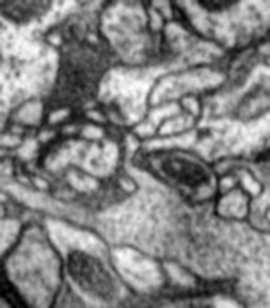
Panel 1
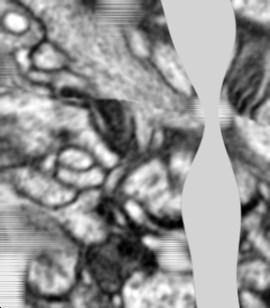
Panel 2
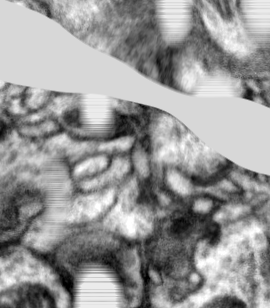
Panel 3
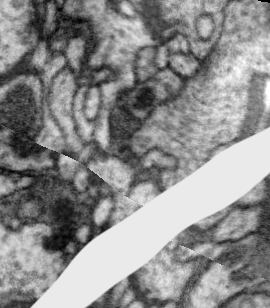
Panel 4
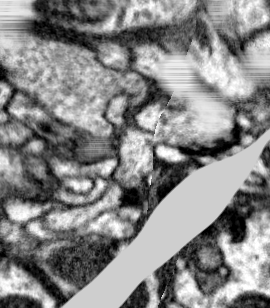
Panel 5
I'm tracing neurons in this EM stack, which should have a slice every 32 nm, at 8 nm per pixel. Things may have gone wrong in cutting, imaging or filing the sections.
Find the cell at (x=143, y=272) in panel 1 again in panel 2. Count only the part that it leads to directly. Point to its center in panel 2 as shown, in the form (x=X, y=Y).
(x=172, y=63)

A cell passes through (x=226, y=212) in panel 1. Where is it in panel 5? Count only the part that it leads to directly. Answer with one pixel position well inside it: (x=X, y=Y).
(x=1, y=93)

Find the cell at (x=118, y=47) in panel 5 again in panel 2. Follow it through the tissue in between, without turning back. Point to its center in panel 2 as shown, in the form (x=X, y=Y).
(x=139, y=39)

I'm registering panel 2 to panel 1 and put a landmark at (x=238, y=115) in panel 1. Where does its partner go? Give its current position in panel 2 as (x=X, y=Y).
(x=22, y=129)

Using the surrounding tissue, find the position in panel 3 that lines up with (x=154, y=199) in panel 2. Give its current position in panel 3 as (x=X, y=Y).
(x=188, y=156)

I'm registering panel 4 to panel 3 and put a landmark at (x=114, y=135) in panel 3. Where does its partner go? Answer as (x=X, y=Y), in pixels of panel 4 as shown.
(x=112, y=125)

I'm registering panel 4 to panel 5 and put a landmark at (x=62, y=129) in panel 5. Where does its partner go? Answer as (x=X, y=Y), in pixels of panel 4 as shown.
(x=143, y=106)

